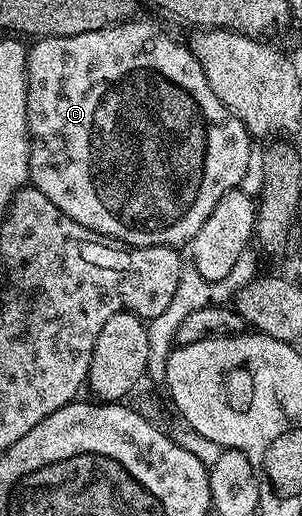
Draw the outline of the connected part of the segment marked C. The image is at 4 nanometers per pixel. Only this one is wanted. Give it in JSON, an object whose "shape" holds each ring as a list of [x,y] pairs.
{"shape":[[[134,18],[126,24],[116,24],[103,30],[91,30],[91,34],[75,34],[67,38],[51,38],[42,36],[36,41],[34,48],[28,49],[29,64],[25,68],[27,78],[27,126],[29,127],[29,178],[32,187],[39,189],[67,218],[79,222],[79,226],[87,226],[87,230],[95,230],[104,236],[122,240],[124,244],[136,244],[138,248],[147,246],[188,245],[193,236],[207,222],[211,210],[233,188],[241,188],[241,179],[249,172],[249,143],[251,137],[235,118],[215,98],[215,90],[207,82],[207,74],[203,74],[203,66],[189,49],[188,43],[176,40],[165,28],[160,28],[153,20]]]}

